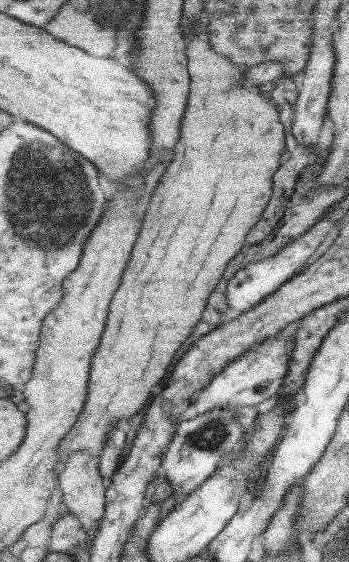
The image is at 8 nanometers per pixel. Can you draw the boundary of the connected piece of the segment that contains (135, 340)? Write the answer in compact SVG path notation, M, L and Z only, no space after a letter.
M201 20L193 22L193 24L186 23L182 24L182 30L186 39L188 39L187 56L189 60L189 74L192 78L191 88L189 94L189 105L187 106L186 116L183 119L181 125L181 137L178 144L175 146L173 151L173 162L167 167L152 196L150 206L148 207L144 222L141 224L141 233L139 234L138 240L134 245L133 252L131 253L131 259L129 265L126 267L125 273L123 274L123 281L121 282L120 290L118 294L114 296L114 302L110 306L110 320L106 324L106 334L102 336L102 346L98 346L98 354L93 356L93 369L90 373L89 380L89 396L86 401L85 409L83 410L80 418L73 429L67 434L67 437L62 440L59 446L59 457L61 460L61 467L67 462L67 458L70 458L72 453L83 453L86 451L91 454L98 462L101 454L105 450L106 441L109 441L109 432L112 429L120 426L126 426L127 420L135 417L138 413L142 412L146 408L148 402L153 397L152 388L156 384L160 384L160 380L168 374L168 368L176 356L176 352L180 350L180 346L186 342L186 338L194 332L195 326L203 320L203 314L206 310L206 304L208 304L208 298L217 288L220 281L223 279L224 273L230 264L230 261L241 252L242 247L245 245L247 234L260 222L263 218L263 214L267 209L267 206L271 202L273 196L273 179L275 174L278 172L280 166L280 158L282 158L282 152L287 150L287 133L285 124L281 122L281 112L278 111L278 104L273 101L273 98L264 97L260 88L246 87L246 74L248 74L248 66L234 64L233 60L216 53L212 42L209 40L209 34L205 31L205 26L201 24Z

